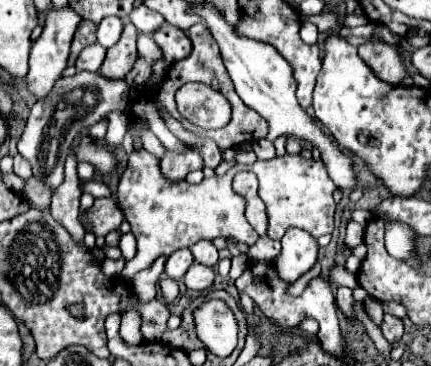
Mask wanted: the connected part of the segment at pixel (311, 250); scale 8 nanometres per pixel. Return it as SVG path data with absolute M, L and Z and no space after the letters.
M289 228L281 238L283 250L277 258L279 276L285 282L295 282L309 272L317 260L317 240L301 228Z

